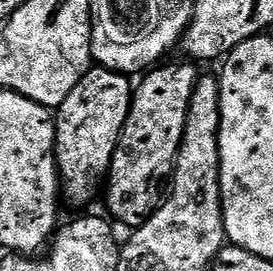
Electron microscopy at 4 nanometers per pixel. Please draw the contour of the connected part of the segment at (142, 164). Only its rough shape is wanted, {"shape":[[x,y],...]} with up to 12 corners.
{"shape":[[196,64],[140,78],[109,165],[108,216],[138,229],[177,164]]}

